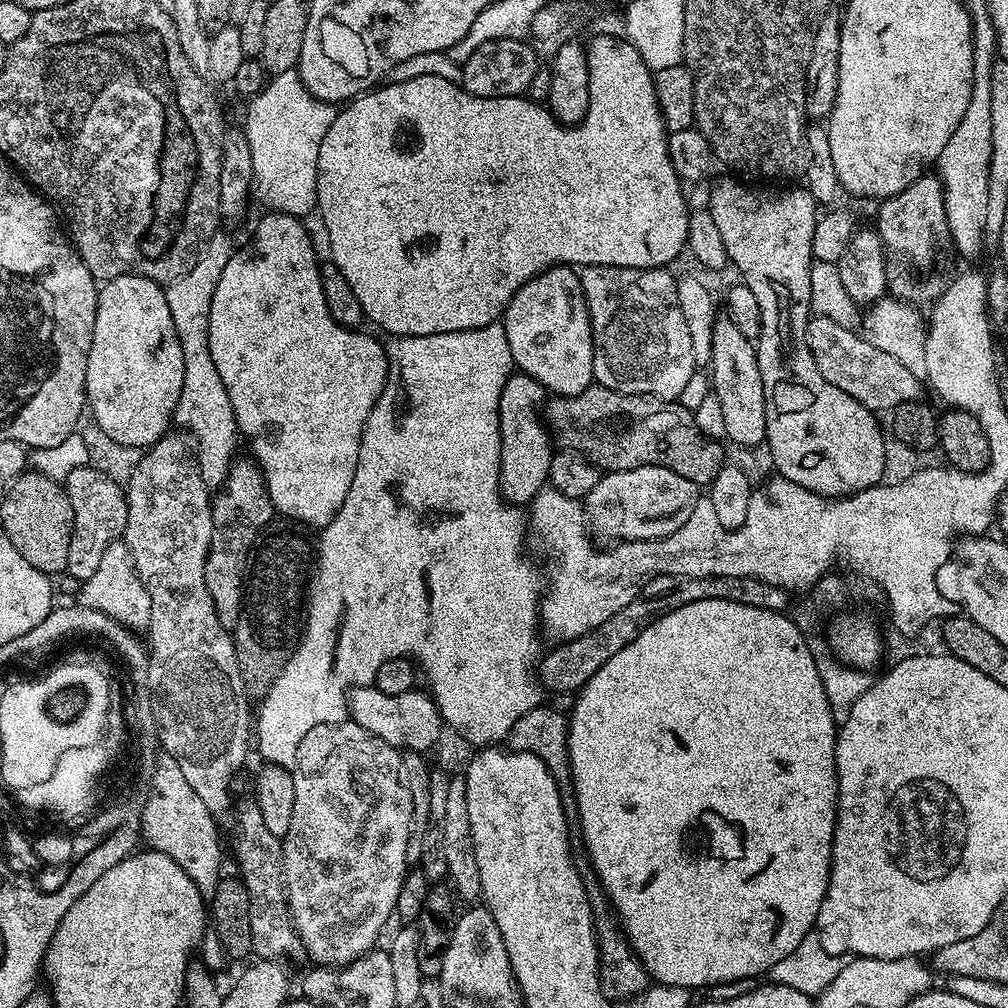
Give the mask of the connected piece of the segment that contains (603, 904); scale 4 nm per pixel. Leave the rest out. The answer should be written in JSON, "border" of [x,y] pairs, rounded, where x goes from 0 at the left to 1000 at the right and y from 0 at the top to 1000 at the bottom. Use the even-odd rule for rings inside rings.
{"border":[[[537,700],[526,704],[526,708],[518,708],[514,716],[510,716],[507,726],[502,734],[507,745],[525,746],[535,752],[540,759],[548,765],[550,776],[556,785],[558,804],[562,808],[563,827],[567,834],[567,844],[571,855],[571,862],[579,876],[579,882],[583,888],[583,894],[587,900],[587,911],[591,914],[591,940],[595,944],[595,981],[597,986],[605,993],[618,994],[628,992],[630,988],[636,988],[645,979],[645,969],[639,956],[631,949],[627,941],[627,936],[619,927],[616,914],[608,911],[609,902],[591,870],[589,859],[583,850],[579,828],[575,822],[575,809],[573,808],[573,792],[567,779],[567,761],[565,760],[565,748],[563,747],[563,716],[564,711],[560,710],[552,702]],[[603,912],[607,913],[603,913]]]}

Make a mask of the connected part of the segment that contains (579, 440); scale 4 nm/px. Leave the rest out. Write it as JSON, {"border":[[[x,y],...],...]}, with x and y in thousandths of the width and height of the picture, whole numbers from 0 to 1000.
{"border":[[[586,383],[579,390],[567,394],[552,393],[545,396],[538,413],[549,438],[557,445],[567,444],[575,448],[599,470],[629,466],[637,462],[653,462],[669,466],[669,470],[677,470],[677,474],[685,474],[685,478],[702,482],[720,459],[718,448],[714,445],[715,438],[698,433],[696,427],[692,427],[689,412],[671,399],[656,399],[650,395],[626,393],[604,385]]]}

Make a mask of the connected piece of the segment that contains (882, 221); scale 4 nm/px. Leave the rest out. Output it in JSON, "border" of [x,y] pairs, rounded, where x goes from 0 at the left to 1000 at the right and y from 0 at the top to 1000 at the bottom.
{"border":[[[918,173],[913,175],[906,181],[903,185],[899,185],[899,188],[895,188],[891,192],[887,192],[886,194],[882,194],[880,198],[872,199],[871,205],[873,206],[869,210],[869,222],[867,222],[867,229],[873,233],[873,240],[877,245],[877,249],[879,251],[879,257],[881,260],[881,284],[882,287],[887,291],[890,290],[892,297],[897,300],[905,300],[908,299],[910,296],[909,293],[912,292],[913,289],[916,288],[917,282],[913,278],[909,278],[909,270],[908,266],[921,266],[924,264],[925,261],[929,258],[929,245],[933,242],[933,234],[934,238],[935,235],[938,233],[940,221],[938,220],[938,204],[937,203],[937,187],[933,184],[933,176],[929,173]]]}

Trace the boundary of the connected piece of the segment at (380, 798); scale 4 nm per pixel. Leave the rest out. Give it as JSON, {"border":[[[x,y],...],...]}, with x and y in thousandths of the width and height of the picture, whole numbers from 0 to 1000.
{"border":[[[348,716],[340,718],[316,718],[296,736],[294,754],[289,760],[290,775],[292,776],[292,809],[288,814],[288,823],[280,831],[282,838],[282,882],[286,884],[286,898],[290,904],[290,914],[294,920],[294,926],[298,929],[299,941],[311,953],[313,958],[336,960],[355,950],[359,950],[364,944],[374,939],[373,932],[377,924],[385,917],[385,912],[390,912],[395,895],[395,887],[399,881],[401,870],[406,864],[407,856],[403,851],[404,828],[407,827],[408,790],[404,784],[403,776],[399,768],[398,743],[379,736],[367,724],[359,724],[359,720]]]}

